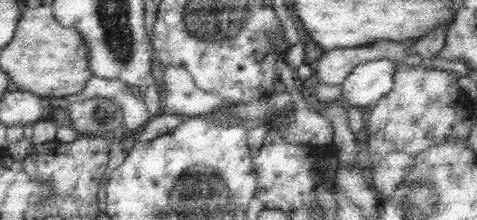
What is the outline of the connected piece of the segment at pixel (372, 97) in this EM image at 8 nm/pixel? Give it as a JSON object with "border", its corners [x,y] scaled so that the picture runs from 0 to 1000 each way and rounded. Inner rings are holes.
{"border":[[[786,268],[746,295],[715,382],[713,450],[740,486],[782,486],[826,373],[828,291],[818,268]]]}

